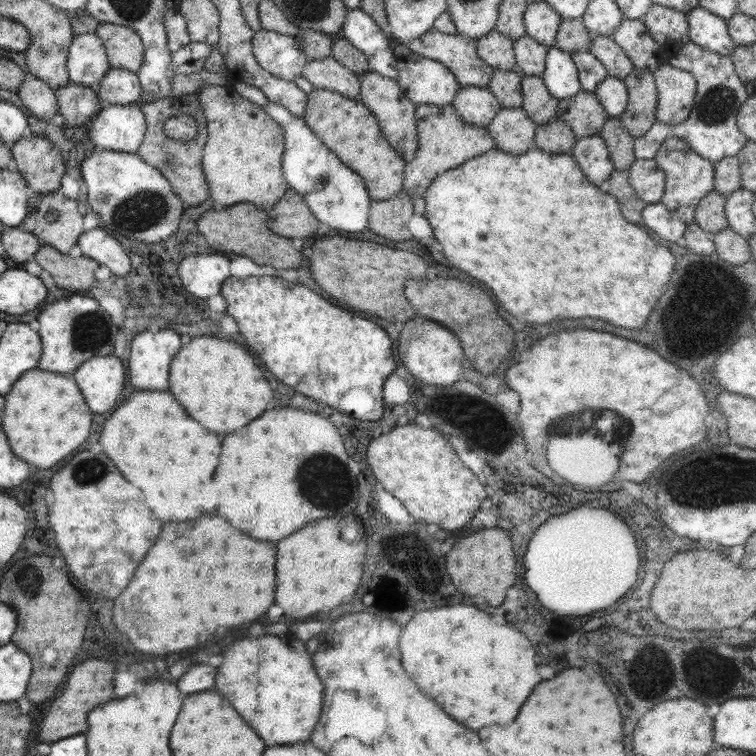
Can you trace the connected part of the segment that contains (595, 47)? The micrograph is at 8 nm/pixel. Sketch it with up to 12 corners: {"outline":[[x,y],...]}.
{"outline":[[592,35],[588,51],[619,80],[632,62],[610,37]]}

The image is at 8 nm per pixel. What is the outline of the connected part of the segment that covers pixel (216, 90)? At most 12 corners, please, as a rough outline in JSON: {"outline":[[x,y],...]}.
{"outline":[[223,85],[206,118],[209,198],[267,212],[288,188],[281,127]]}

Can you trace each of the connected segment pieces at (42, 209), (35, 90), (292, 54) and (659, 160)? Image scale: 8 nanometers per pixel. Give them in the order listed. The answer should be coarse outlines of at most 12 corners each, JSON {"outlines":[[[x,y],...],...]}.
{"outlines":[[[33,192],[18,228],[65,255],[83,232],[76,201]],[[26,74],[15,92],[39,120],[57,113],[54,89]],[[254,32],[251,52],[265,72],[287,81],[307,63],[294,37]],[[675,138],[658,140],[664,172],[660,203],[693,223],[714,188],[713,163]]]}

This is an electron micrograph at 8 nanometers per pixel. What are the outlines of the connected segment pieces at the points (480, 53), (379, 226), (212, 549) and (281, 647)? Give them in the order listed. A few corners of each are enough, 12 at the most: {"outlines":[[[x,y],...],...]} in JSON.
{"outlines":[[[495,30],[476,41],[476,54],[493,69],[518,70],[512,41]],[[399,190],[371,201],[367,228],[395,242],[411,240],[414,206]],[[223,518],[163,524],[113,600],[149,654],[273,604],[275,544]],[[291,634],[225,646],[215,690],[265,746],[309,740],[321,682]]]}

